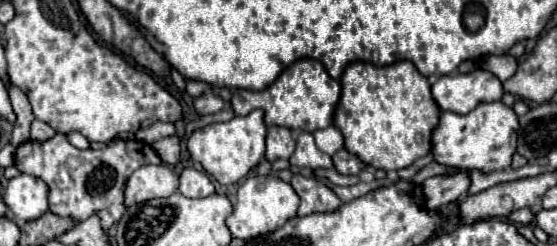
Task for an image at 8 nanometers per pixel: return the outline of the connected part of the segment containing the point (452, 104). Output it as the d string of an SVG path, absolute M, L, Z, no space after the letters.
M482 69L466 75L442 75L432 85L432 97L442 111L470 113L482 101L500 101L502 83L490 71Z

